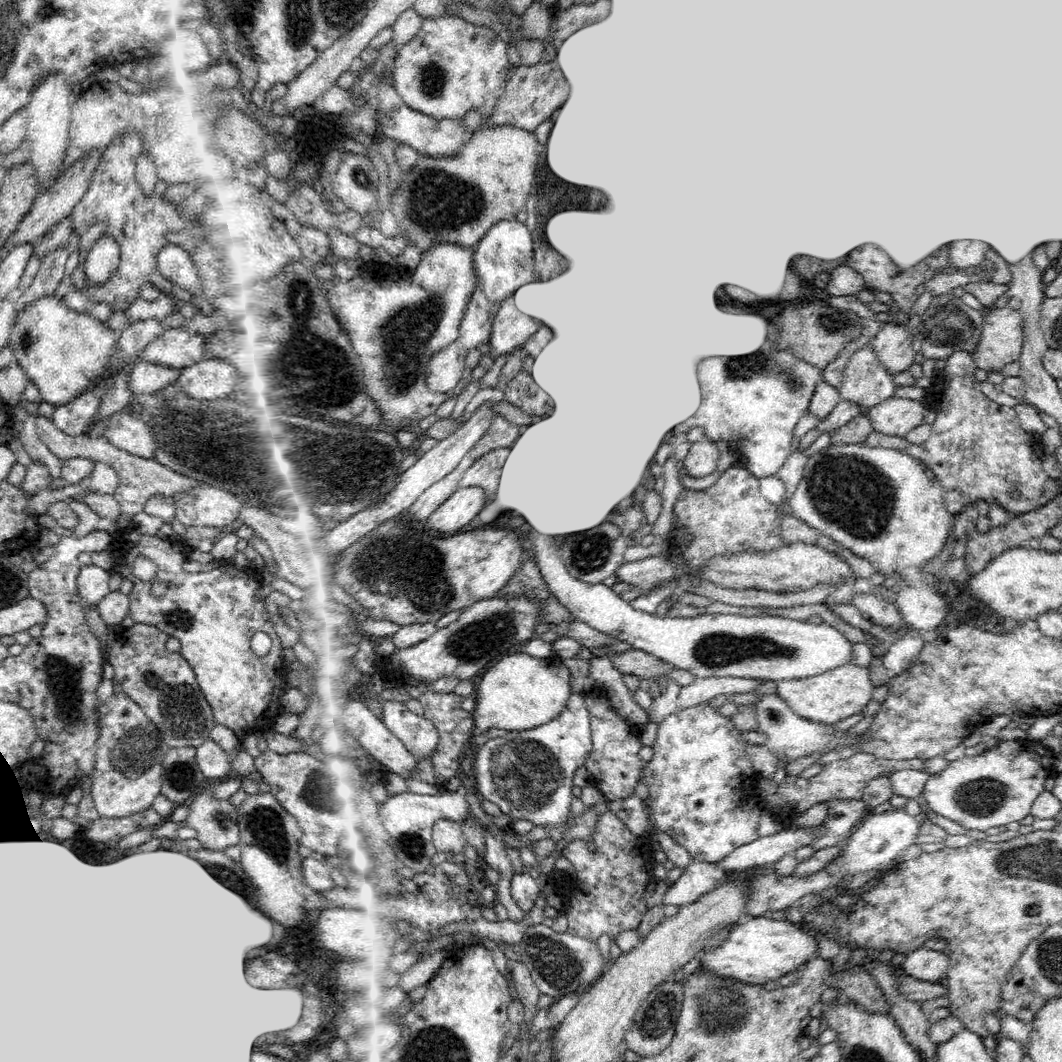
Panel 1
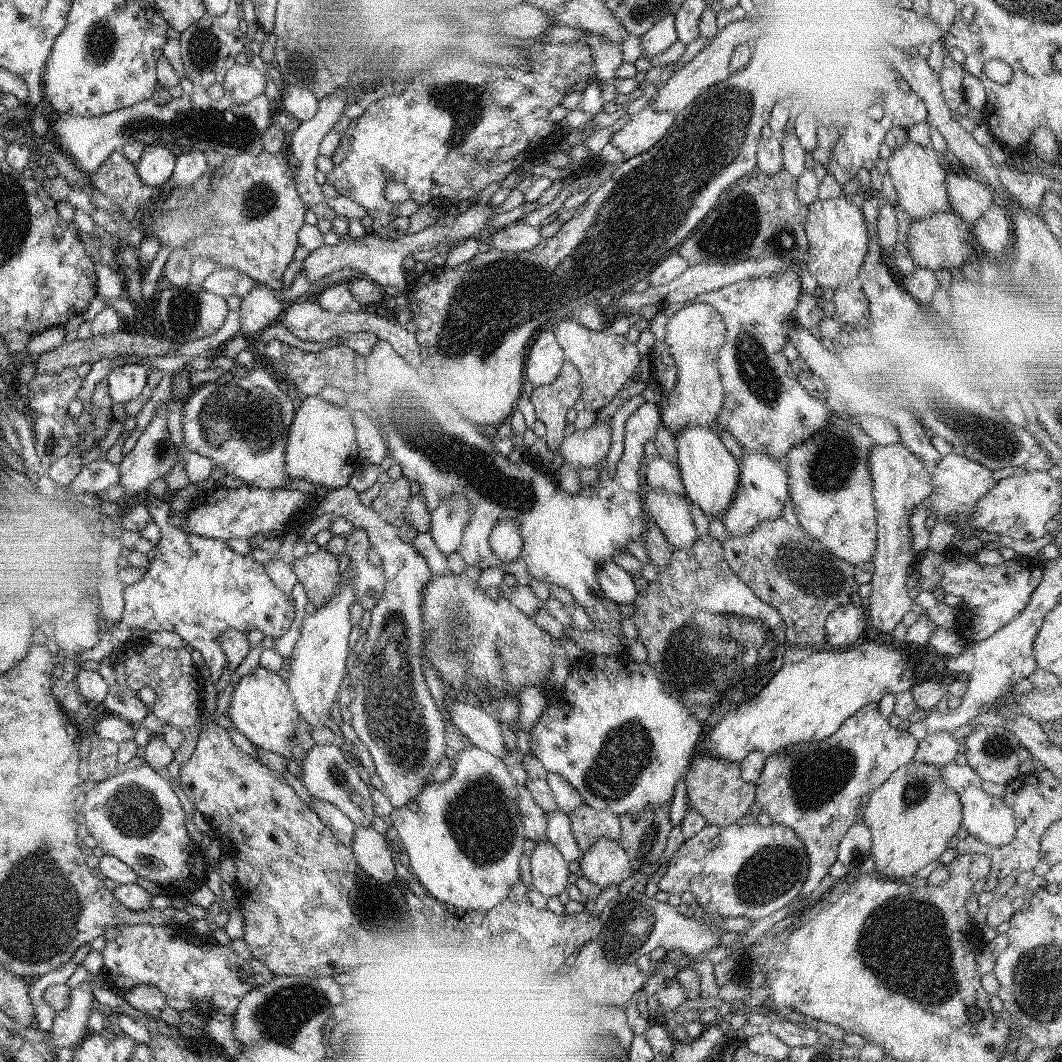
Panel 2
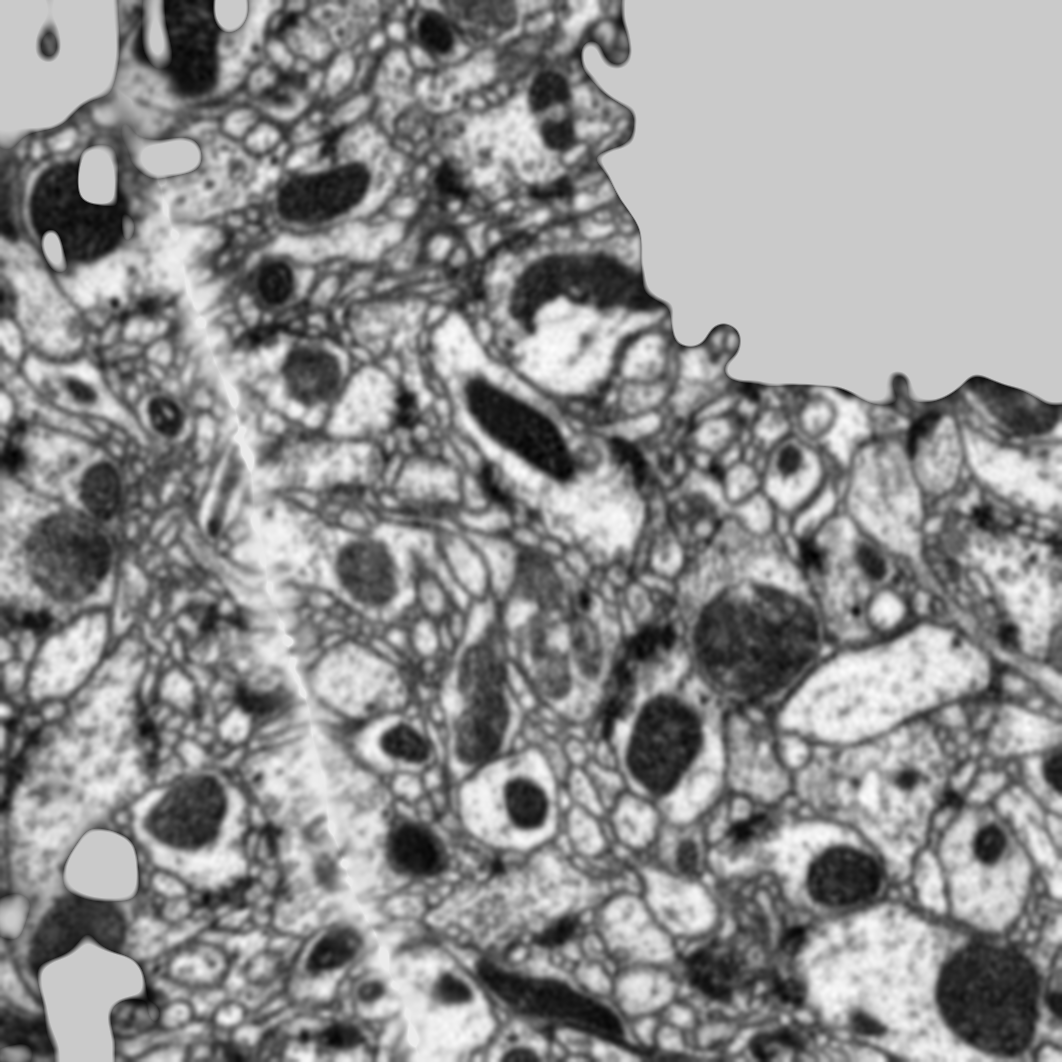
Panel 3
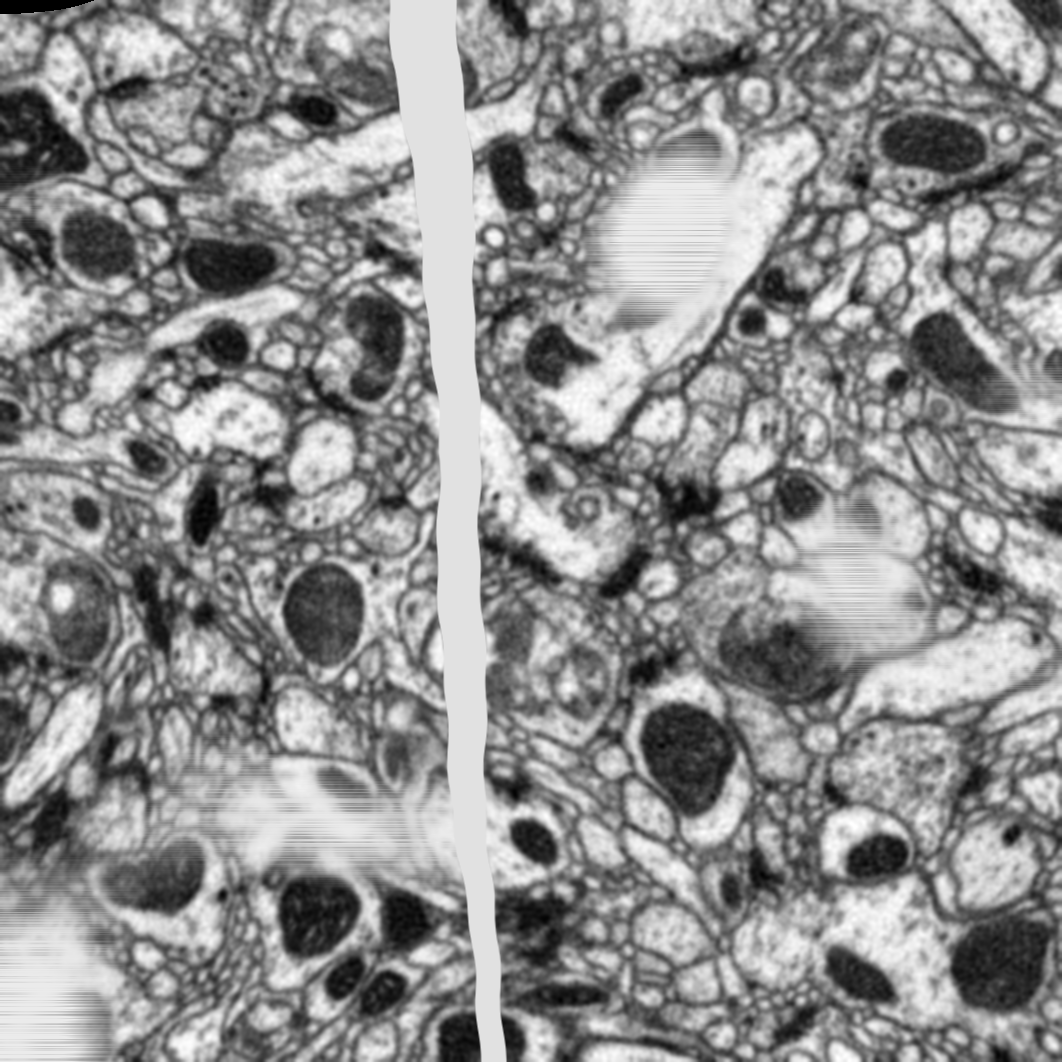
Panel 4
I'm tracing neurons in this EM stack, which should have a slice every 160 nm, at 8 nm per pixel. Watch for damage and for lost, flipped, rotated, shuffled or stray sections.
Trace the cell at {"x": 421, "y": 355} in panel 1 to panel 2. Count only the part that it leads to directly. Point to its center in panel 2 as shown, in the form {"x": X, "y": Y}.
{"x": 768, "y": 404}

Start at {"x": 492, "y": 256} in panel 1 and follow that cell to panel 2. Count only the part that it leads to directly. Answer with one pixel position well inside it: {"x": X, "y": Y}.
{"x": 765, "y": 484}

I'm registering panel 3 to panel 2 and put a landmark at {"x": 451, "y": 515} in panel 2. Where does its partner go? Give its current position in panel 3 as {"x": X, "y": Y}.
{"x": 529, "y": 490}

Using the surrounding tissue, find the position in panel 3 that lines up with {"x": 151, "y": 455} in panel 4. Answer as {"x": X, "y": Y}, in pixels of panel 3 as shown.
{"x": 184, "y": 426}

